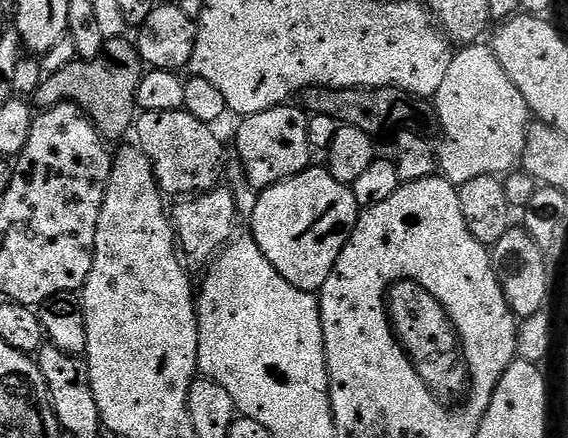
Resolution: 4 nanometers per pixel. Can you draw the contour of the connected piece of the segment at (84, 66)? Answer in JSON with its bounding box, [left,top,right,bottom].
[32,38,144,139]

